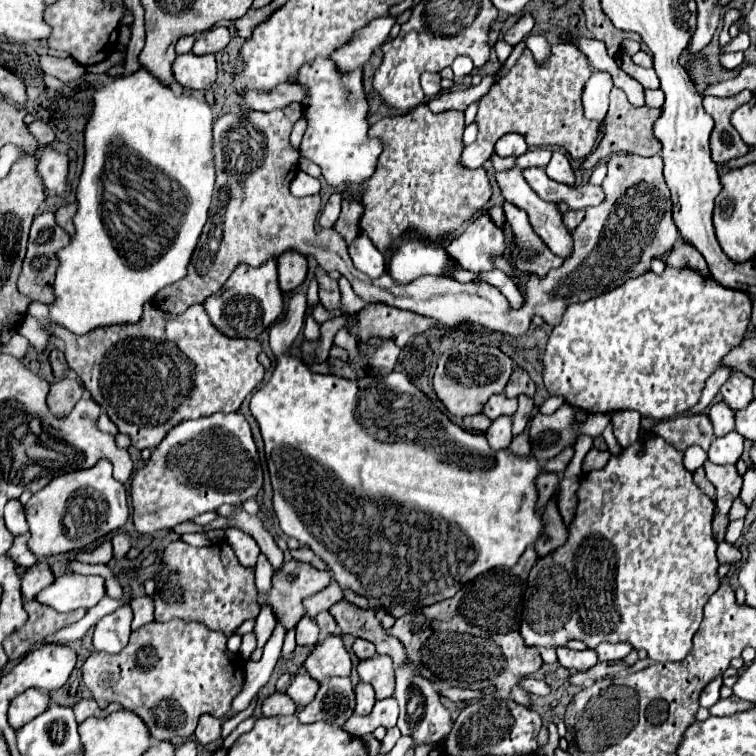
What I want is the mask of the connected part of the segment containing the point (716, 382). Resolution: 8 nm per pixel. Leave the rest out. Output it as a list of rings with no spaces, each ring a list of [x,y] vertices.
[[[721,366],[721,368],[717,368],[717,370],[709,376],[709,380],[707,380],[707,384],[705,384],[705,390],[703,390],[703,396],[701,396],[699,404],[697,404],[697,408],[691,410],[691,414],[695,414],[695,412],[703,412],[703,410],[711,404],[711,400],[713,400],[715,394],[719,392],[719,388],[729,380],[731,372],[733,372],[733,368]]]

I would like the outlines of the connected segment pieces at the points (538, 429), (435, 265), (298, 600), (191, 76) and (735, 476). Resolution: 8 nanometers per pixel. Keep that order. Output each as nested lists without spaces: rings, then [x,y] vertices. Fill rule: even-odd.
[[[567,402],[549,416],[539,412],[531,420],[529,428],[533,442],[531,454],[539,456],[539,460],[549,460],[565,448],[573,448],[577,438],[583,434],[591,438],[601,436],[607,424],[609,414],[589,414],[585,422],[579,422],[575,418],[575,408]]]
[[[417,240],[401,244],[391,254],[387,270],[401,284],[411,282],[425,274],[445,276],[445,272],[447,272],[447,276],[451,276],[459,282],[475,280],[475,274],[463,270],[459,266],[459,262],[443,246],[427,246]]]
[[[289,560],[273,576],[273,590],[269,596],[259,594],[259,602],[269,602],[273,614],[289,630],[305,615],[303,598],[313,596],[331,584],[327,570],[317,570],[315,566],[299,560]]]
[[[193,52],[181,54],[173,62],[173,76],[183,88],[205,90],[217,78],[217,64],[213,54],[197,56]]]
[[[707,460],[703,468],[705,468],[707,478],[711,480],[711,484],[717,488],[717,512],[715,512],[715,518],[713,518],[713,534],[715,534],[717,542],[723,542],[723,536],[725,536],[723,530],[729,524],[727,512],[729,512],[733,500],[741,492],[743,478],[737,472],[735,464],[719,466],[719,464],[713,464],[713,462]]]

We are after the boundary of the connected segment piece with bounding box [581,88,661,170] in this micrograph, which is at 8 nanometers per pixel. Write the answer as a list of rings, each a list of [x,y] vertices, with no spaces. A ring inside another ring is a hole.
[[[613,88],[611,90],[611,106],[609,112],[603,120],[603,138],[597,144],[597,148],[585,158],[585,162],[581,164],[583,170],[591,170],[599,164],[599,160],[611,156],[611,154],[619,154],[619,152],[627,152],[627,154],[639,154],[639,156],[651,156],[651,154],[659,154],[661,152],[661,144],[659,140],[655,140],[653,136],[653,122],[659,116],[657,108],[649,108],[649,106],[633,106],[625,92],[621,88]]]

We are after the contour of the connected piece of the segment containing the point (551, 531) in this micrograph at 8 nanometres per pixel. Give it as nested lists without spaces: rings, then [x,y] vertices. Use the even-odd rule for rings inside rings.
[[[555,496],[547,504],[547,520],[551,520],[551,528],[547,528],[547,536],[543,536],[543,540],[539,540],[539,544],[535,544],[535,552],[539,558],[551,554],[553,550],[557,550],[559,546],[563,546],[567,542],[569,532],[567,532],[567,526],[563,524],[559,510],[557,510]]]

